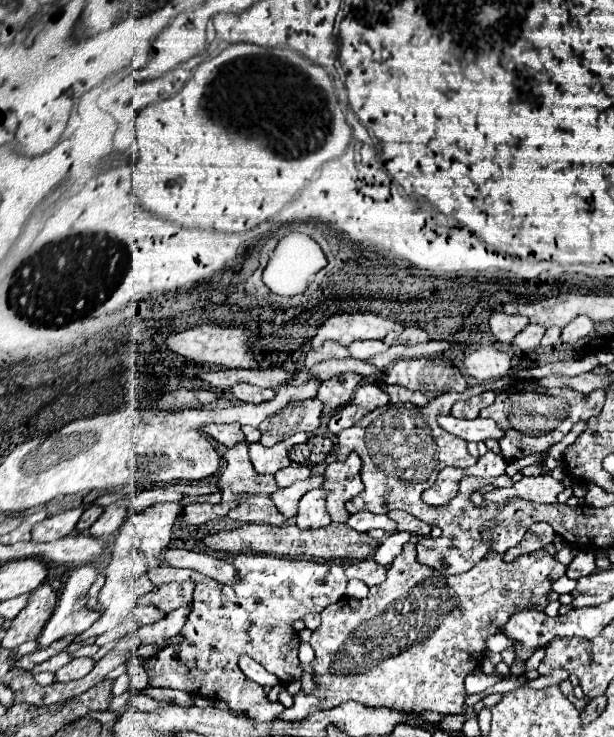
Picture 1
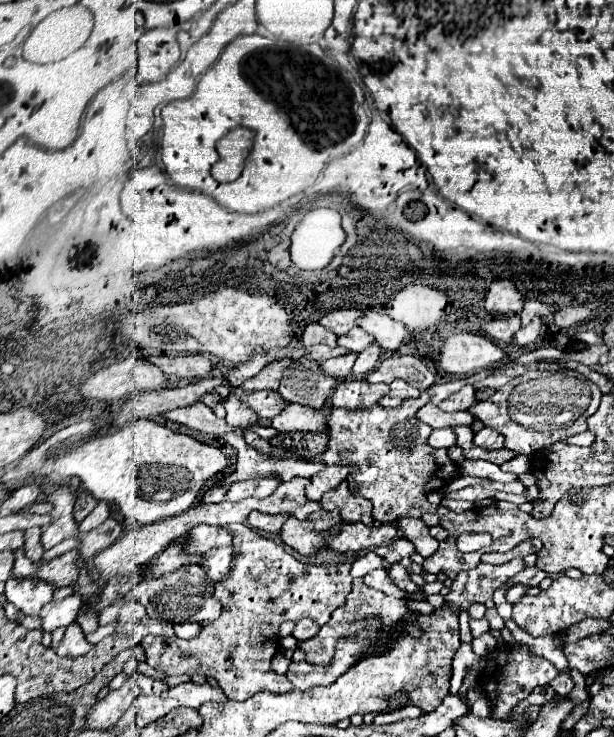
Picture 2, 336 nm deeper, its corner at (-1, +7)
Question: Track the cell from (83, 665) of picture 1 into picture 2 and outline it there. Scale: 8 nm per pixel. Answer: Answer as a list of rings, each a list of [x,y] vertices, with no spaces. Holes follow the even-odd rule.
[[[71,623],[65,631],[63,641],[57,645],[55,653],[59,657],[79,657],[79,655],[87,655],[93,649],[93,645],[85,639],[79,623]]]

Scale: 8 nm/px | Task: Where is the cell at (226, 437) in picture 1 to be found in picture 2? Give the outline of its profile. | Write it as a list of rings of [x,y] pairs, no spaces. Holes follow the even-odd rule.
[[[195,403],[195,405],[185,407],[185,409],[169,411],[169,415],[165,413],[163,417],[169,419],[169,421],[175,421],[175,423],[181,423],[181,425],[185,425],[189,429],[209,433],[209,435],[223,437],[227,433],[225,421],[223,419],[217,419],[215,413],[205,403]]]

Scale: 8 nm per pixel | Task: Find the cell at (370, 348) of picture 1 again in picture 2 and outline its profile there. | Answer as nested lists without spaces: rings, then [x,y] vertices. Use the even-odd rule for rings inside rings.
[[[353,327],[347,335],[339,337],[337,343],[349,351],[355,351],[355,353],[361,353],[365,347],[369,347],[375,339],[371,339],[369,333],[365,333],[361,327]]]

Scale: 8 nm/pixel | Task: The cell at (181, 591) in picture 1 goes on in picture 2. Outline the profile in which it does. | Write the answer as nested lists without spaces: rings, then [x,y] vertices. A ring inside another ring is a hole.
[[[199,525],[189,531],[183,553],[185,555],[205,555],[209,549],[225,547],[225,545],[231,545],[231,533],[227,533],[223,527]]]

